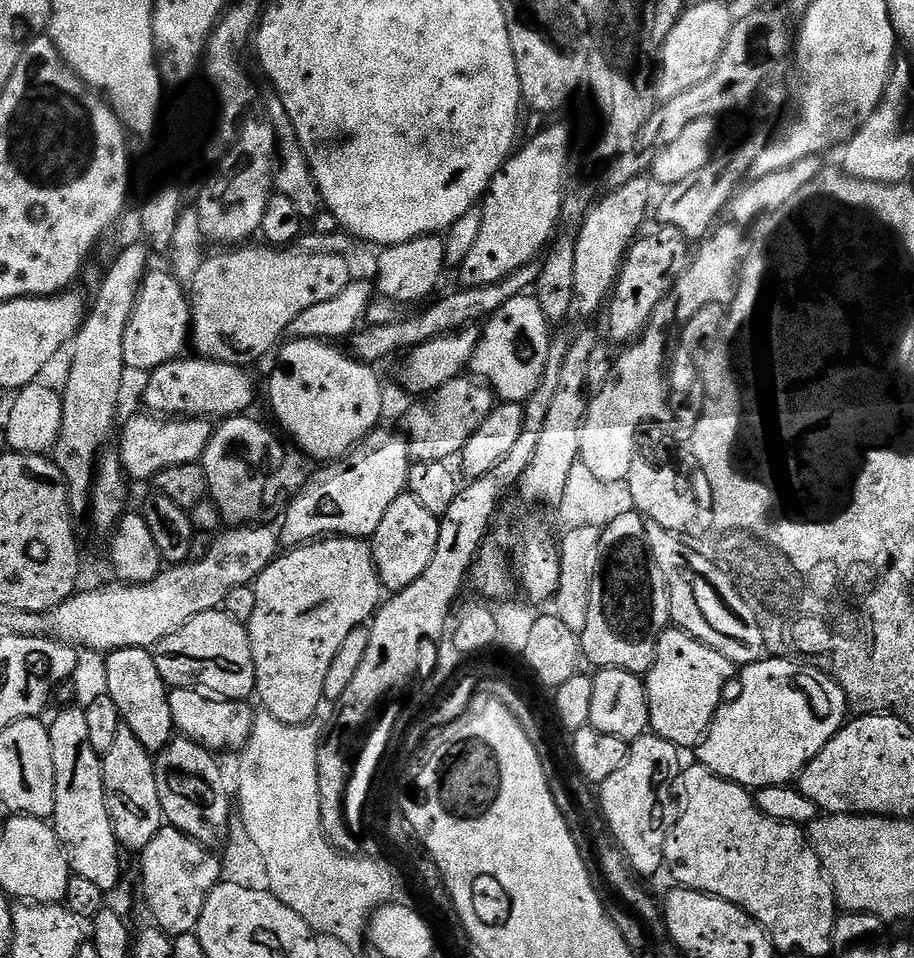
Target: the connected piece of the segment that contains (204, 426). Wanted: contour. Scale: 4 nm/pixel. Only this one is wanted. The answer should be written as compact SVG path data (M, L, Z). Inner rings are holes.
M156 414L132 416L119 429L118 451L125 476L136 480L151 481L162 470L170 466L195 464L203 457L206 446L214 431L214 424L208 418L161 418Z

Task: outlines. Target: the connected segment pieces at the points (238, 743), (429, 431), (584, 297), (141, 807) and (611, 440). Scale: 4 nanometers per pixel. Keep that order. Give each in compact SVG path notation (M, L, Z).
M172 688L169 691L169 704L176 732L209 750L243 749L252 733L252 723L256 721L256 712L248 700L213 698L196 688Z
M468 374L455 376L453 380L421 400L424 400L421 404L409 406L408 413L404 416L404 428L402 427L413 461L448 462L451 461L451 456L452 459L459 457L466 442L478 430L478 426L482 426L482 422L494 407L492 389Z
M629 177L628 182L621 187L611 189L608 196L601 198L588 210L583 217L583 224L574 238L574 300L573 305L576 312L582 316L590 316L596 313L599 308L603 307L605 300L611 293L611 288L619 276L620 265L623 264L624 257L627 255L628 248L631 247L632 241L639 235L639 230L648 210L650 200L651 181L645 177Z
M121 726L110 750L103 753L102 763L106 810L110 814L116 840L121 849L128 851L129 848L133 854L139 854L146 846L150 846L150 838L154 838L154 834L158 834L158 830L166 824L162 802L158 802L153 753L148 752L142 742L138 742L134 730Z
M653 322L635 337L634 342L627 345L624 356L613 363L608 384L600 393L587 401L584 423L580 426L579 463L594 474L594 478L604 480L607 484L623 481L629 475L632 466L632 446L636 442L644 420L652 420L664 408L666 397L666 364L664 355L668 352L668 336L659 322Z

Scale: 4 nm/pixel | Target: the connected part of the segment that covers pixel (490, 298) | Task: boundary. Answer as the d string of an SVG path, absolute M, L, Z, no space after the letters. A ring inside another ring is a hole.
M536 262L526 264L518 270L514 270L514 274L506 274L506 278L502 278L498 282L490 282L481 288L457 287L457 292L452 292L449 296L442 297L441 300L433 299L424 306L426 308L421 307L416 310L421 310L421 312L413 311L411 314L402 317L398 322L390 322L389 325L361 327L347 337L347 351L364 364L376 366L379 365L379 360L384 360L387 356L394 355L395 352L404 354L413 348L422 346L422 342L430 342L434 338L451 336L469 326L479 325L481 322L487 321L488 317L492 316L506 302L510 302L510 298L525 295L536 283L540 267L541 265Z

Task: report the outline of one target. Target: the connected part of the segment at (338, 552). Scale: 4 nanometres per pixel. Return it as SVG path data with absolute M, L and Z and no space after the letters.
M334 536L331 538L321 538L314 540L310 544L302 544L299 548L293 548L277 555L271 564L266 566L266 570L257 576L254 581L256 589L256 601L254 602L254 618L250 618L248 623L248 637L250 646L254 654L254 670L256 671L255 695L260 696L263 711L269 712L278 722L287 724L306 724L313 719L312 716L319 710L320 704L325 703L324 687L326 686L326 673L330 671L330 662L334 662L338 650L342 646L342 641L349 636L350 630L361 627L369 618L375 616L377 608L382 603L382 585L380 575L376 569L376 563L372 557L372 545L367 539L355 540L353 536Z

